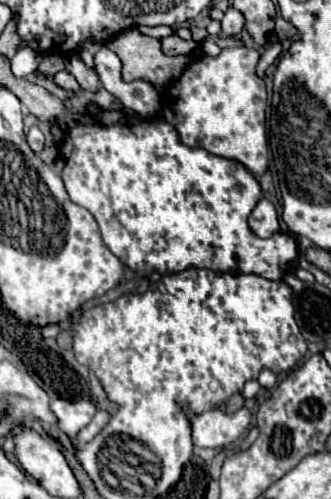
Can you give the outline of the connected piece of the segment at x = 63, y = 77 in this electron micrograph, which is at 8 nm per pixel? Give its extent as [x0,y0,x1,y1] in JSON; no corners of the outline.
[54,71,80,93]

